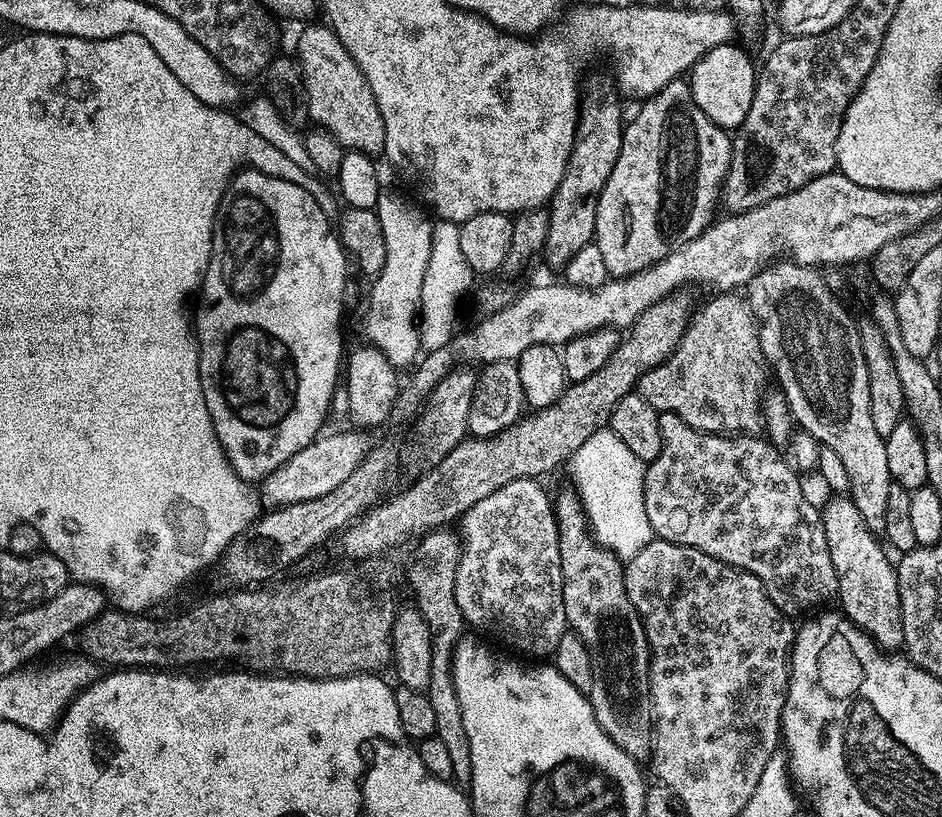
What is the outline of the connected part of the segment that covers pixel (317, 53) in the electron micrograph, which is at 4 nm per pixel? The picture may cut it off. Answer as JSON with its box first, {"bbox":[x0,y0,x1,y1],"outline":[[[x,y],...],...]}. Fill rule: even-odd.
{"bbox":[294,23,384,157],"outline":[[[327,23],[312,24],[300,36],[294,49],[304,75],[306,107],[313,125],[325,128],[341,149],[364,152],[375,157],[384,150],[384,123],[374,102],[374,90],[366,82],[358,62],[350,58],[346,46],[334,34]]]}

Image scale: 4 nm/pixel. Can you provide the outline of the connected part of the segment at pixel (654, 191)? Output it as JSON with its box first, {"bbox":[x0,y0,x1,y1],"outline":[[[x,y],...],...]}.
{"bbox":[594,79,732,278],"outline":[[[687,79],[672,80],[666,86],[662,86],[662,90],[658,90],[653,96],[647,97],[641,104],[644,105],[637,110],[636,117],[632,121],[629,119],[624,125],[624,137],[622,138],[622,148],[618,150],[618,162],[614,162],[614,170],[610,170],[610,178],[606,178],[606,186],[602,186],[602,194],[598,198],[594,242],[598,246],[598,250],[602,250],[602,259],[605,260],[606,270],[609,277],[612,278],[641,272],[643,268],[648,268],[664,259],[674,244],[672,232],[680,232],[679,239],[686,241],[694,239],[699,232],[703,232],[708,227],[713,219],[712,207],[718,204],[721,199],[724,179],[728,173],[730,158],[732,157],[732,136],[725,129],[719,128],[710,118],[706,118],[706,114],[702,114],[702,110],[698,110],[698,106],[694,102],[692,85]]]}

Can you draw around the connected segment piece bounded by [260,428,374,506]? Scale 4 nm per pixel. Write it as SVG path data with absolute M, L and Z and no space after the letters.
M349 428L342 432L334 432L332 434L323 433L312 442L310 446L306 446L303 450L299 451L289 462L284 463L273 474L261 483L262 494L261 499L271 506L283 506L285 504L297 504L300 501L309 501L311 498L320 498L323 494L330 493L341 482L346 482L350 475L354 474L354 470L358 468L365 456L373 447L373 440L367 431L359 430L356 428Z

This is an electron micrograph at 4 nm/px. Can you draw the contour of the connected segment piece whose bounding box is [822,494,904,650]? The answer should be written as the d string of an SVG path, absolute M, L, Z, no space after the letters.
M832 494L827 498L829 500L822 504L822 515L826 544L830 546L830 558L838 574L836 590L843 615L859 626L881 649L903 649L904 631L900 621L896 564L888 561L888 556L884 553L885 545L876 541L879 540L877 533L868 529L866 522L862 522L858 506L854 506L851 495Z

